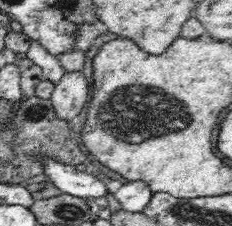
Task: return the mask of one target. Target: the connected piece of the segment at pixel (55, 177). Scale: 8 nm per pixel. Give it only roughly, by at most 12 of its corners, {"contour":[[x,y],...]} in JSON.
{"contour":[[56,160],[44,175],[61,194],[105,203],[107,185],[92,171]]}

